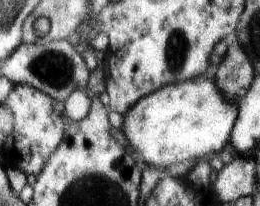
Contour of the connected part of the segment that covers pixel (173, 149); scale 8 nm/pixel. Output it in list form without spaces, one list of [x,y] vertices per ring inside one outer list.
[[[210,75],[179,84],[164,86],[138,102],[123,115],[121,130],[130,151],[140,163],[152,167],[170,167],[172,163],[199,161],[218,154],[231,137],[238,104],[228,102]]]

